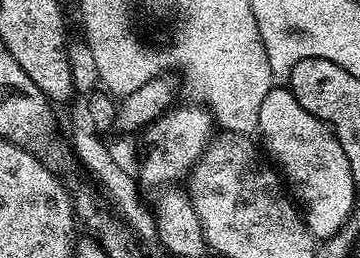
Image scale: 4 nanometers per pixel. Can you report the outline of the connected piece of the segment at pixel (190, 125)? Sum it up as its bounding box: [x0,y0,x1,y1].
[139,105,215,188]

